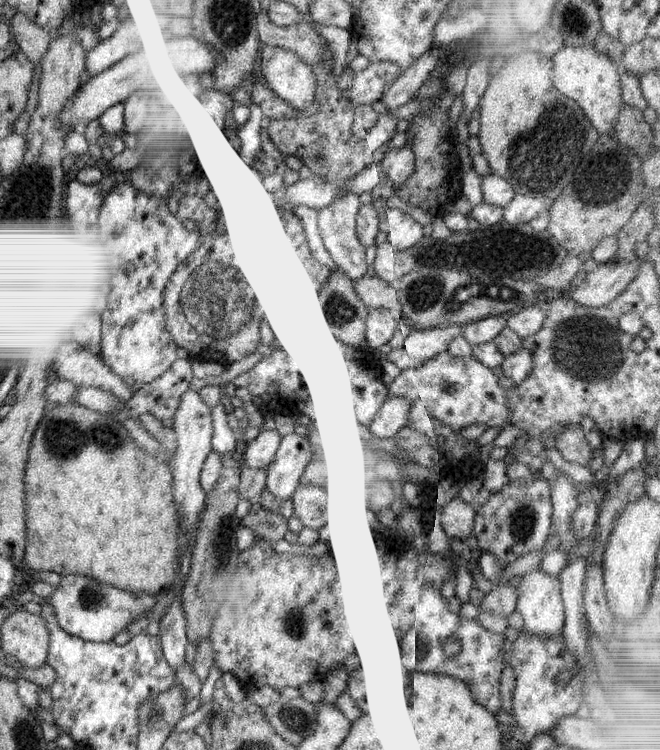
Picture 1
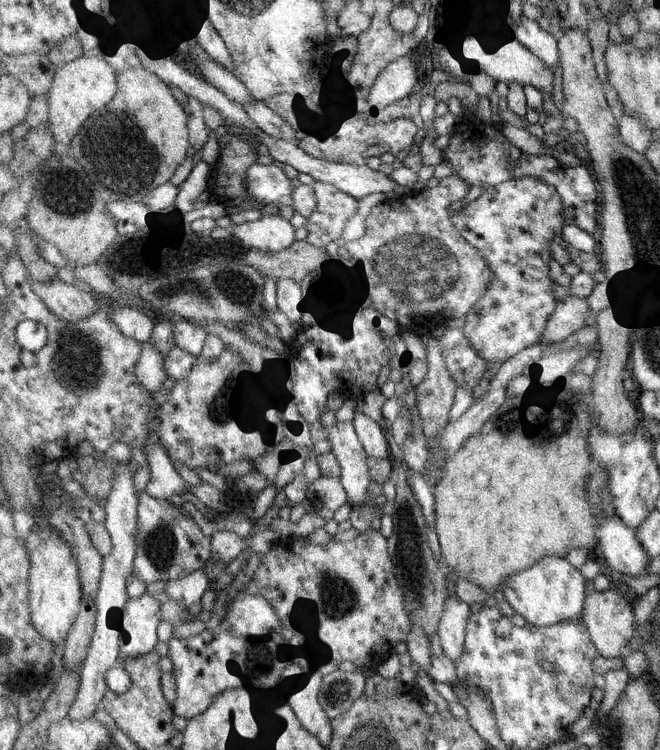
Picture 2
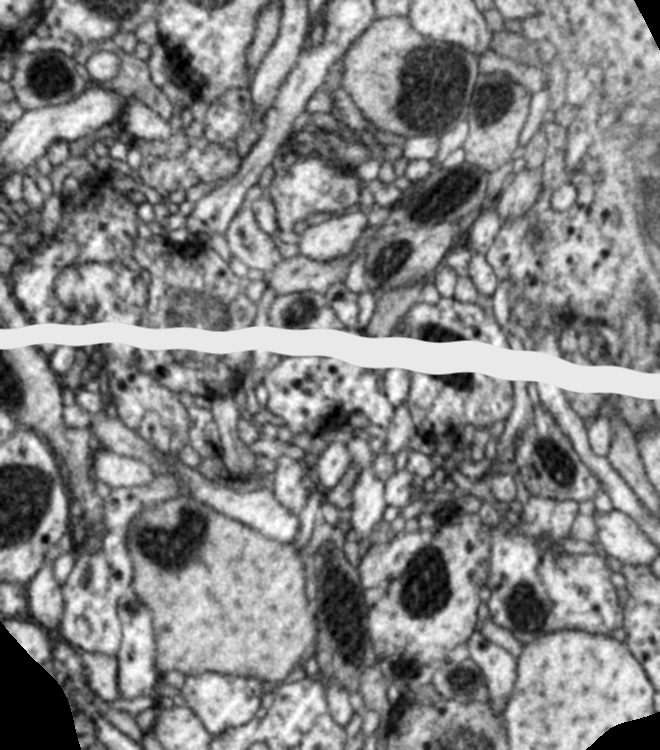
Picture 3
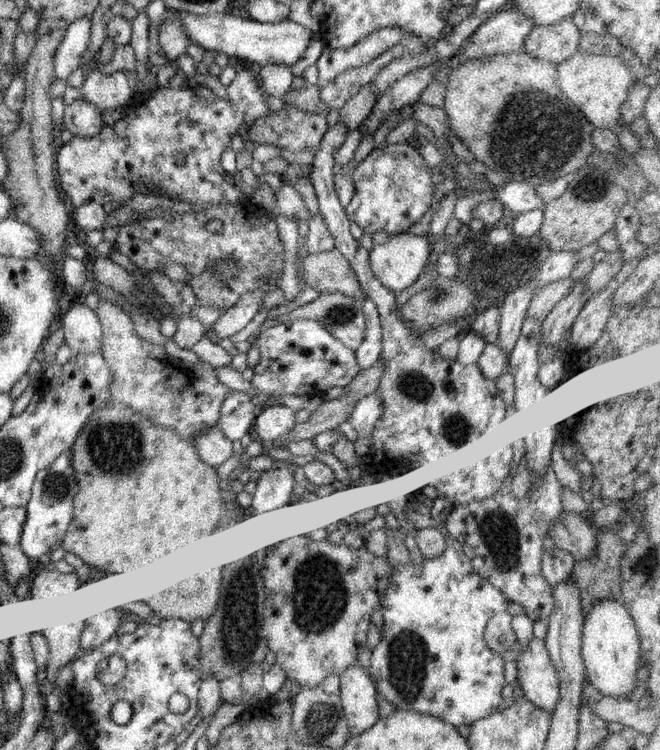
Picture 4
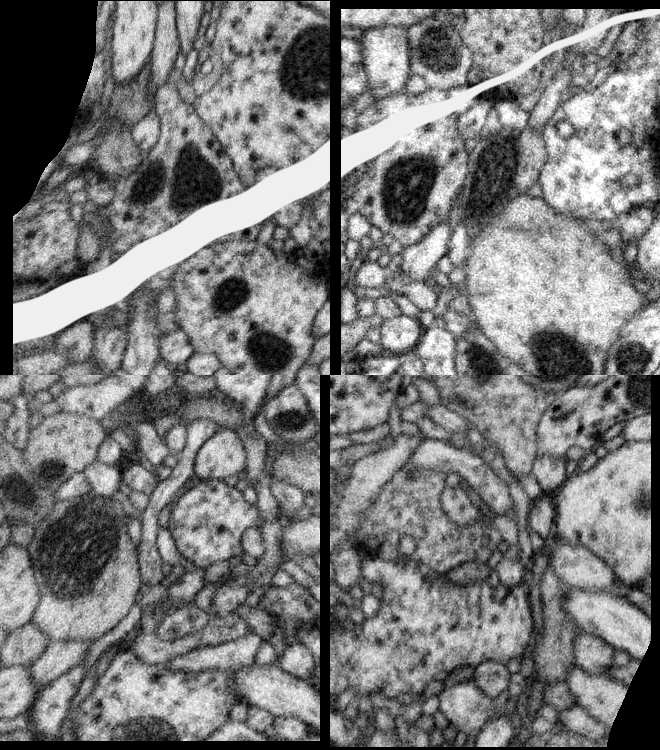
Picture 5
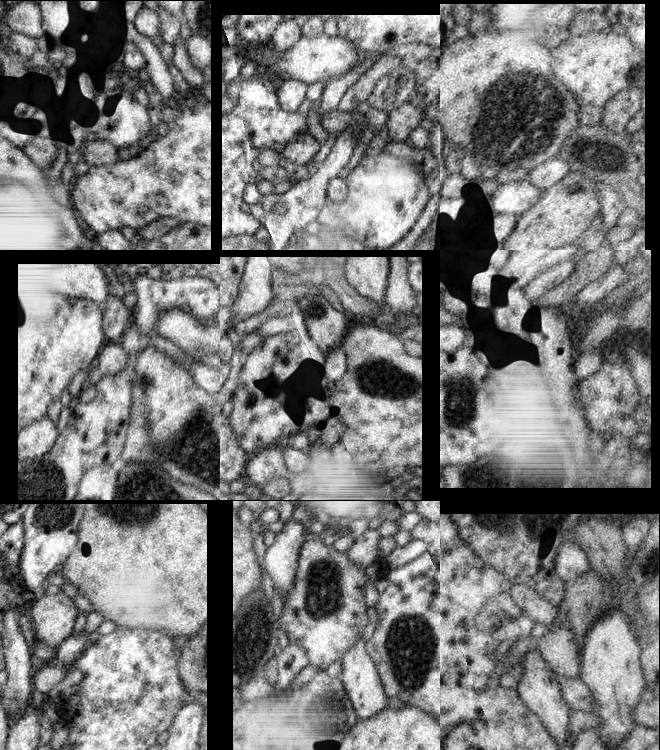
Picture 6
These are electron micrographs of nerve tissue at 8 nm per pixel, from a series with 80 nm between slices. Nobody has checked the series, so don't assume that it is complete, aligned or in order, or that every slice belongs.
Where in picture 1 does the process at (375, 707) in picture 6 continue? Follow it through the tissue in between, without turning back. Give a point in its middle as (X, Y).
(318, 748)

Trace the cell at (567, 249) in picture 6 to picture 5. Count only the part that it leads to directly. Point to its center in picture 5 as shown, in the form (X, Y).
(98, 401)

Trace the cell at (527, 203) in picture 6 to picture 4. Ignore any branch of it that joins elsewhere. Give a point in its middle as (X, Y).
(520, 197)

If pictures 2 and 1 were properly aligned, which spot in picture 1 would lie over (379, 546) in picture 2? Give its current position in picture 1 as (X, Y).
(253, 559)

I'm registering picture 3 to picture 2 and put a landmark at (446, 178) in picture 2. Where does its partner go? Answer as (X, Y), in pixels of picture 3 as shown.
(138, 235)

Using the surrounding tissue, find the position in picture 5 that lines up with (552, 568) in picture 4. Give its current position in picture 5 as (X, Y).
(154, 132)

